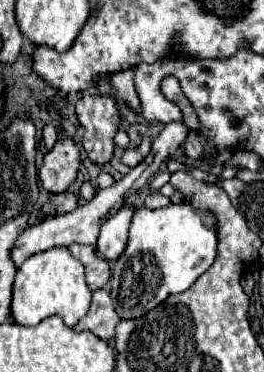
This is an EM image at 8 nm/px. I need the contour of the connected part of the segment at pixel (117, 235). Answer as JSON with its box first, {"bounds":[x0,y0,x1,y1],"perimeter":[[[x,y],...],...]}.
{"bounds":[97,208,133,260],"perimeter":[[[121,208],[115,216],[111,216],[103,226],[97,240],[97,254],[105,260],[117,260],[127,246],[127,230],[131,222],[133,210]]]}

